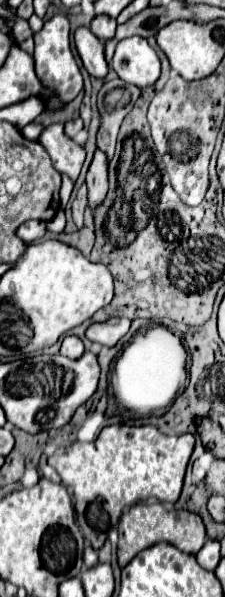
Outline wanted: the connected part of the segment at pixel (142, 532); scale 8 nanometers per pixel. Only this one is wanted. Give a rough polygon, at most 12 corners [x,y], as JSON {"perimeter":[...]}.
{"perimeter":[[136,503],[118,525],[118,565],[166,541],[196,553],[204,523],[162,503]]}

